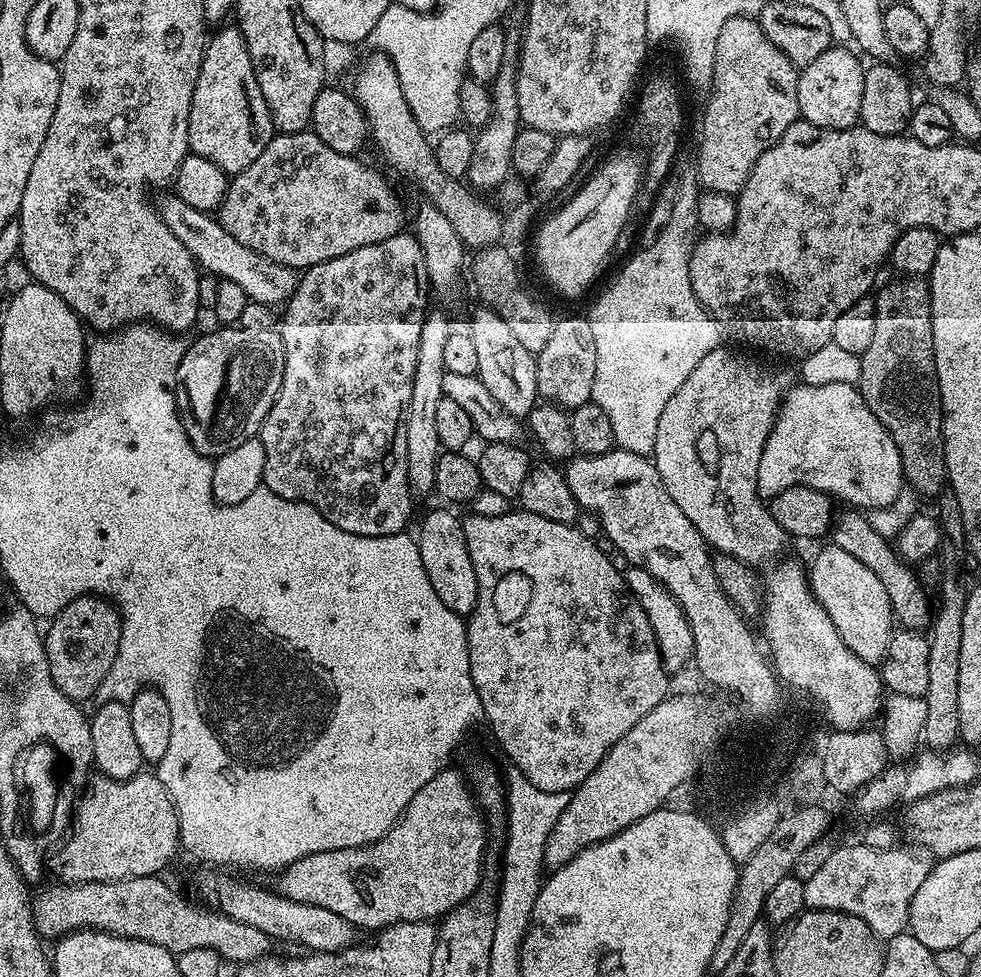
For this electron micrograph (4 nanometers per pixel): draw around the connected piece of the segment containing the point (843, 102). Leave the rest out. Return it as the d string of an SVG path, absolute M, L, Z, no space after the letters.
M833 46L818 54L814 62L803 65L796 77L796 89L800 115L806 122L819 128L857 127L866 68L860 65L861 57L855 51L852 52Z

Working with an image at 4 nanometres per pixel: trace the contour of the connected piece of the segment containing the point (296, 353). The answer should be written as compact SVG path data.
M402 230L396 236L386 238L377 244L362 246L358 250L350 250L350 254L342 254L338 258L330 258L329 260L318 262L312 268L307 269L307 271L297 279L296 289L293 295L286 301L286 307L284 309L288 309L285 310L284 316L282 312L282 319L278 324L278 331L284 343L284 373L282 374L282 386L274 398L274 406L270 406L270 414L266 414L266 418L262 422L258 433L258 438L266 450L263 487L268 488L274 494L278 494L287 500L300 500L303 504L314 506L327 520L334 522L334 526L338 526L350 534L358 534L359 536L398 536L407 529L404 527L407 526L408 519L412 516L412 499L414 499L414 493L408 484L408 471L406 470L406 414L410 410L410 390L414 390L414 370L418 366L418 342L422 338L424 317L427 316L430 311L428 294L430 295L430 285L428 275L426 274L426 258L422 258L422 246L416 240L415 235L408 230Z

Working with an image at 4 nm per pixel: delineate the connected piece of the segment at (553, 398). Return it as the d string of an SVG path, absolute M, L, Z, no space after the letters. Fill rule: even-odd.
M583 315L568 316L565 320L557 319L554 334L550 334L550 342L546 342L546 346L535 353L535 357L536 391L547 403L571 410L591 401L596 351L594 330L590 330L590 322Z

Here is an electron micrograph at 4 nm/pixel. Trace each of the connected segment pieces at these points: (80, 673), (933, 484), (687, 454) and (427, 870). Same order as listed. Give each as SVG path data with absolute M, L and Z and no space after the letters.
M89 594L74 598L60 613L51 617L44 636L44 649L50 662L50 676L66 698L85 702L100 691L96 676L106 678L120 649L120 610L110 600Z
M914 276L896 279L900 280L886 285L880 293L875 293L874 339L871 340L869 348L859 356L862 374L858 387L874 418L882 422L890 438L894 438L894 446L898 446L907 487L915 492L917 497L936 498L946 488L944 414L940 411L940 391L934 366L932 311L928 299L928 285L923 279Z
M721 346L706 354L706 358L694 366L690 378L678 386L674 398L666 402L666 410L662 410L662 418L658 418L652 456L670 498L678 502L678 510L690 518L709 549L721 556L733 556L742 564L756 566L774 559L786 541L786 533L774 522L758 491L758 462L762 462L766 438L770 438L770 430L780 413L782 387L758 365L727 352L726 348Z
M449 766L443 772L438 773L434 778L430 778L430 782L426 782L426 786L422 786L422 790L418 790L418 794L414 794L414 798L410 802L410 806L406 806L406 810L401 814L396 825L386 833L380 840L376 840L372 844L364 844L361 848L343 848L342 850L330 850L329 852L311 852L308 856L303 856L301 860L296 860L289 864L287 868L279 873L280 888L279 895L285 896L288 900L294 902L302 902L310 906L322 906L326 910L330 910L330 914L338 914L342 918L346 918L346 922L352 924L353 929L360 928L376 928L375 930L383 930L389 928L392 924L398 922L414 922L415 920L435 921L437 918L443 918L448 915L452 909L457 908L459 904L471 901L472 896L476 892L476 887L480 884L480 875L484 872L484 843L487 842L488 836L484 833L484 820L482 809L470 787L469 781L464 780L455 772L455 767Z

